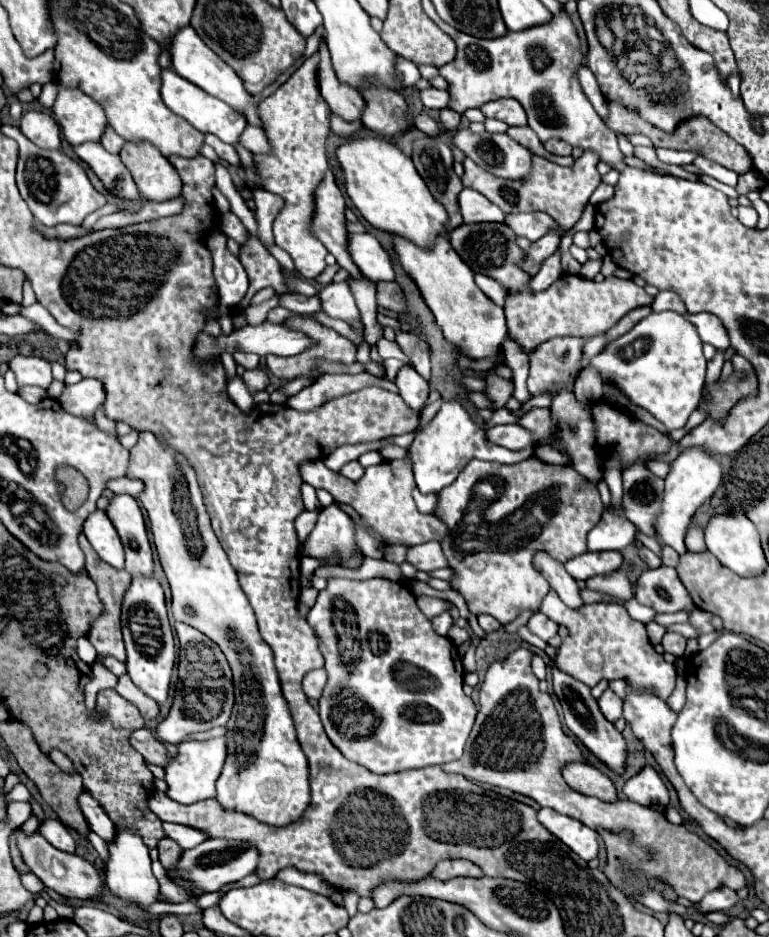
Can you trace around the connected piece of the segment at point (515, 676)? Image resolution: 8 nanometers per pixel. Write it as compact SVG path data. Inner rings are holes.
M518 648L518 650L510 652L506 658L498 658L498 660L494 660L490 664L490 668L486 672L486 678L484 678L484 682L480 686L480 692L478 692L478 716L476 716L474 728L470 732L470 738L466 742L464 754L456 762L442 764L442 768L446 772L464 774L466 778L476 780L476 782L486 782L486 784L492 784L492 786L502 786L502 788L508 788L512 792L530 796L540 806L554 808L556 812L566 814L566 816L572 816L572 818L580 820L582 824L590 826L592 830L596 830L602 836L602 840L606 842L606 852L608 852L608 864L604 868L604 874L628 898L632 898L634 892L652 888L654 886L654 880L652 878L666 880L676 890L678 896L684 896L690 902L694 902L694 904L700 902L700 898L704 898L704 894L708 894L710 890L716 890L720 886L728 886L732 890L744 888L746 886L746 878L744 878L744 874L742 874L740 868L728 864L718 854L718 850L714 850L708 842L704 842L694 832L688 832L682 824L676 826L676 824L668 822L664 818L664 814L658 812L656 808L640 806L640 804L636 804L632 800L618 800L614 804L600 802L598 798L592 798L592 796L586 796L586 794L580 794L580 792L572 790L564 782L564 778L562 778L562 766L568 764L568 762L580 762L580 760L586 760L586 758L584 758L580 746L564 732L562 722L558 718L558 712L556 712L554 704L552 704L552 696L540 692L540 688L538 688L538 682L540 680L530 670L532 658L534 658L534 654L530 650ZM618 830L630 830L634 834L634 842L632 844L636 844L640 848L640 854L616 854L616 832ZM648 848L652 848L656 854L650 856L648 854Z

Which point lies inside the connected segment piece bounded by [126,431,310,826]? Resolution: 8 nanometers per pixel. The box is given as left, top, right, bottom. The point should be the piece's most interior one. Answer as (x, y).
(266, 775)

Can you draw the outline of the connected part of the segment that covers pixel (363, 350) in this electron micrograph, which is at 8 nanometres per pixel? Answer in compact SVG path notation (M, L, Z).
M360 342L360 344L358 344L358 362L366 364L368 372L374 372L372 362L370 362L370 344L368 344L368 342Z

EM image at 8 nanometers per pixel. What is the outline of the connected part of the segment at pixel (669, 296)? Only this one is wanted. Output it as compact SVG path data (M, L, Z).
M660 292L660 294L656 294L656 298L654 298L654 302L652 302L652 310L654 310L654 312L674 310L674 312L678 312L678 314L686 314L684 302L682 302L680 296L674 294L674 292Z

